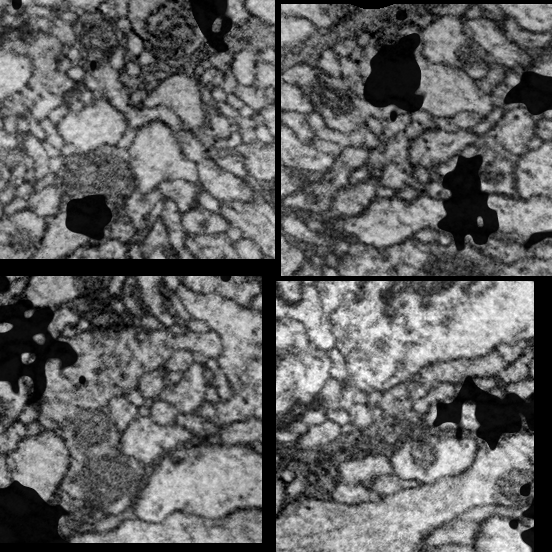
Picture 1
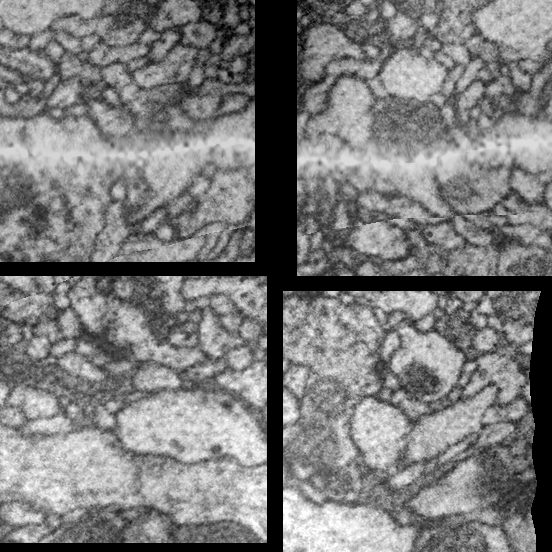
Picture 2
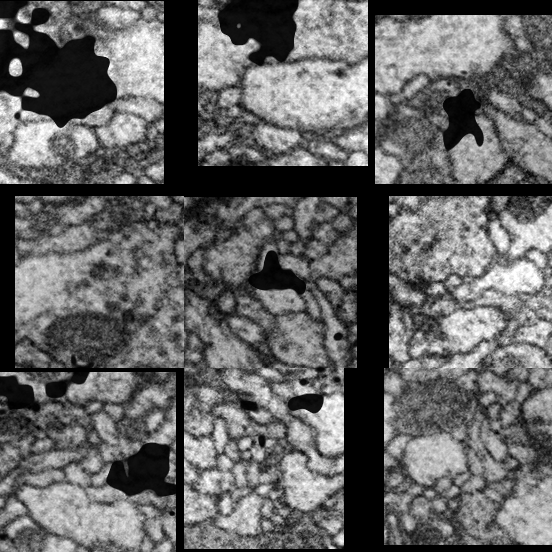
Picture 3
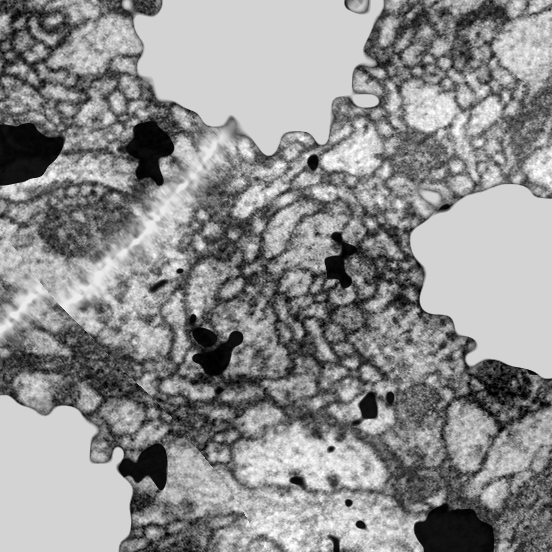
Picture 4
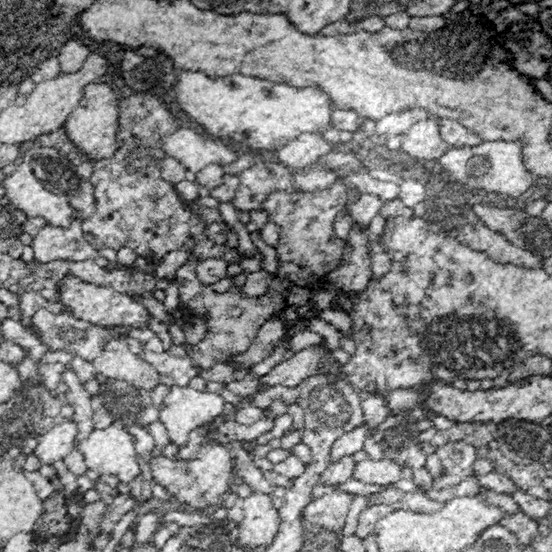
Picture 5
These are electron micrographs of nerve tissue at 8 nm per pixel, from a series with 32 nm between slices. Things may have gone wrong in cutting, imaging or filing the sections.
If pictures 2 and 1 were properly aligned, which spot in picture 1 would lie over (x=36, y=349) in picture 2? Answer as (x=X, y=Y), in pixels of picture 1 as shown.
(x=363, y=418)

